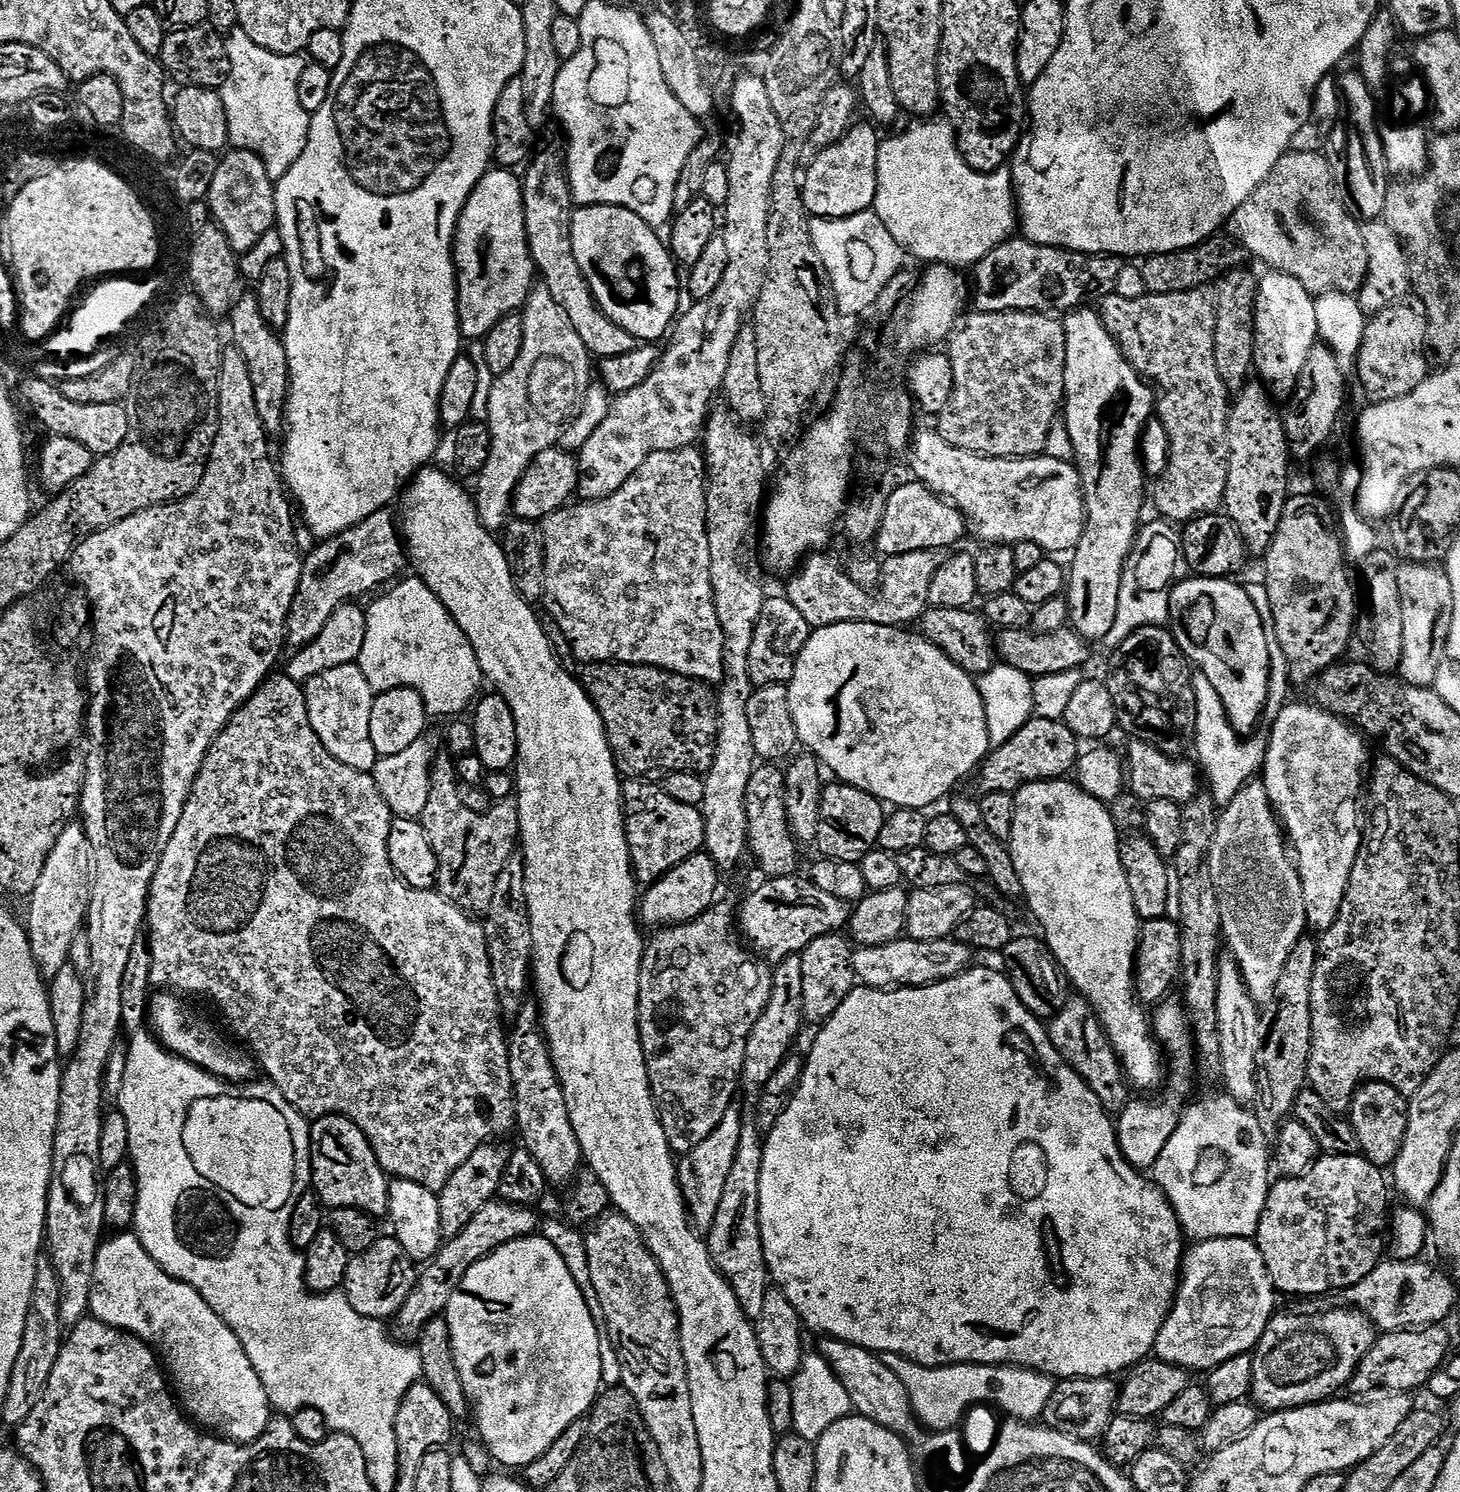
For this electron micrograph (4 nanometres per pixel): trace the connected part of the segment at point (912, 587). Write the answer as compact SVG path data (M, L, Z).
M911 552L887 557L882 564L882 583L872 595L869 589L859 588L843 567L839 568L830 557L824 555L828 554L809 555L791 577L793 580L786 589L788 600L798 606L802 618L806 618L813 630L859 620L893 626L915 625L930 607L930 586L942 563L940 552Z

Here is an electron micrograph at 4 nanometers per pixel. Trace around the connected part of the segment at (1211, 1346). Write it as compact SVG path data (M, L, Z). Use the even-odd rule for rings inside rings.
M1218 1238L1193 1243L1184 1257L1176 1303L1156 1339L1155 1359L1187 1368L1192 1374L1207 1374L1222 1366L1222 1362L1230 1362L1230 1358L1247 1356L1253 1351L1251 1348L1255 1349L1259 1345L1268 1323L1277 1315L1276 1299L1276 1283L1272 1281L1270 1270L1255 1239Z

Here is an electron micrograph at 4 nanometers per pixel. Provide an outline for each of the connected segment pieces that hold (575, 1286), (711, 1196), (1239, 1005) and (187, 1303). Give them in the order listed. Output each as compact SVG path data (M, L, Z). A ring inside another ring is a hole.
M540 1234L527 1236L524 1240L512 1240L506 1246L494 1250L482 1262L470 1266L466 1278L458 1286L454 1298L450 1298L450 1304L446 1311L446 1319L449 1324L450 1334L453 1340L453 1350L456 1352L457 1366L461 1372L462 1382L469 1401L474 1405L476 1424L480 1427L480 1436L488 1447L488 1452L500 1464L505 1464L505 1469L522 1470L530 1462L542 1458L550 1446L559 1436L573 1424L575 1420L587 1417L590 1409L595 1405L601 1391L603 1380L603 1352L600 1344L600 1332L596 1329L596 1320L592 1317L592 1308L588 1305L585 1289L580 1288L579 1282L571 1276L566 1262L548 1240Z
M736 1106L729 1108L720 1125L702 1142L693 1144L690 1152L683 1153L678 1164L678 1175L684 1190L684 1198L690 1209L690 1219L700 1230L711 1228L718 1214L718 1206L722 1206L722 1194L726 1191L726 1182L730 1179L730 1172L734 1170L734 1162L745 1125L745 1121L740 1120L738 1108Z
M1230 954L1220 957L1218 978L1218 1020L1222 1038L1223 1074L1227 1093L1236 1101L1252 1104L1259 1097L1257 1066L1263 1048L1262 1028L1260 1032L1260 1006L1249 992L1245 978L1236 959Z
M113 1236L116 1236L113 1240L105 1239L101 1243L96 1255L90 1294L91 1315L152 1345L174 1385L179 1403L201 1429L211 1430L225 1440L235 1440L237 1444L252 1445L272 1423L274 1405L268 1399L268 1392L260 1381L260 1375L254 1370L242 1342L231 1326L208 1305L206 1298L194 1290L194 1286L166 1274L166 1270L162 1270L158 1262L150 1258L139 1236Z

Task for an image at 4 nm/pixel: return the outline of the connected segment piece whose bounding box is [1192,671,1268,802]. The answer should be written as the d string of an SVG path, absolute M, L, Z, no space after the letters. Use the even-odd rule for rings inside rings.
M1197 671L1193 675L1192 681L1194 682L1196 713L1198 714L1194 741L1197 756L1195 759L1206 777L1207 785L1209 782L1212 786L1211 795L1217 801L1227 802L1232 800L1247 784L1251 784L1257 779L1258 773L1264 767L1264 754L1268 750L1268 736L1252 734L1247 738L1242 738L1241 733L1236 732L1231 721L1228 720L1222 698L1218 696L1218 690L1214 690L1214 686L1208 681L1206 674Z

